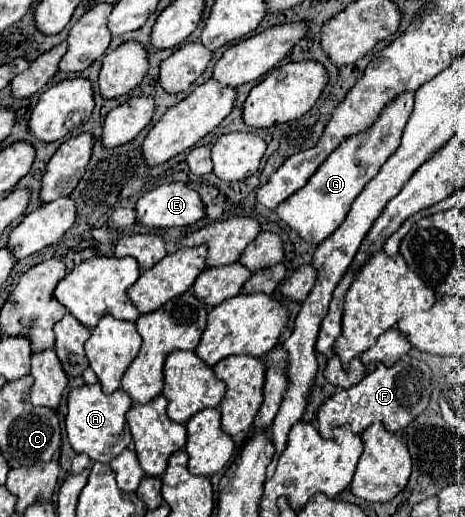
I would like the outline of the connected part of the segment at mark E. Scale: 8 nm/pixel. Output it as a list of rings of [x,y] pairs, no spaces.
[[[184,183],[160,185],[148,191],[138,199],[136,213],[138,223],[150,229],[188,227],[206,215],[200,195]]]

